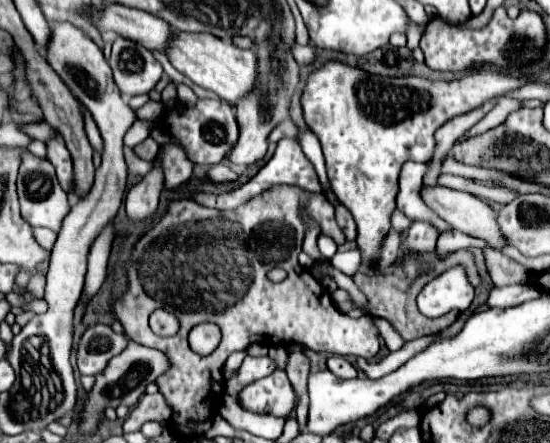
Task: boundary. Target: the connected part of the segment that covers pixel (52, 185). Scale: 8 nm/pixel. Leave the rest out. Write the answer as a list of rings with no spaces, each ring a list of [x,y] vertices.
[[[27,153],[23,157],[23,167],[19,169],[19,179],[17,179],[17,193],[21,201],[21,217],[31,225],[31,227],[47,227],[53,229],[55,233],[61,229],[61,221],[69,211],[69,201],[67,193],[61,189],[55,169],[47,159],[39,159],[33,153]]]

